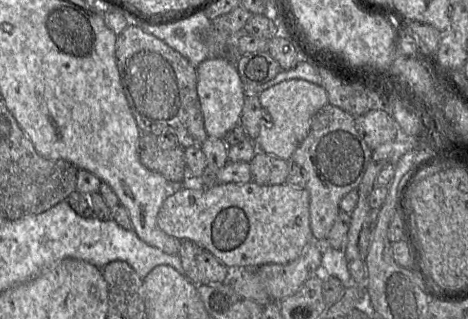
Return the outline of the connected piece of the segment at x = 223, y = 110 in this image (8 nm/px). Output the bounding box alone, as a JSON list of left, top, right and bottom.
[197,58,245,139]

